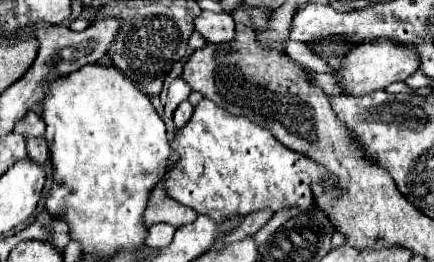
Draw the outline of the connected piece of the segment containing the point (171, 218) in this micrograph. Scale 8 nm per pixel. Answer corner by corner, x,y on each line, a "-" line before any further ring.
157,184
153,188
153,192
149,194
149,202
147,202
147,208
143,212
145,226
153,226
157,222
167,222
167,224
173,224
175,228
179,228
183,224
193,222
195,218
197,218
197,212
193,208
179,204
177,200
171,200
165,194
161,184

